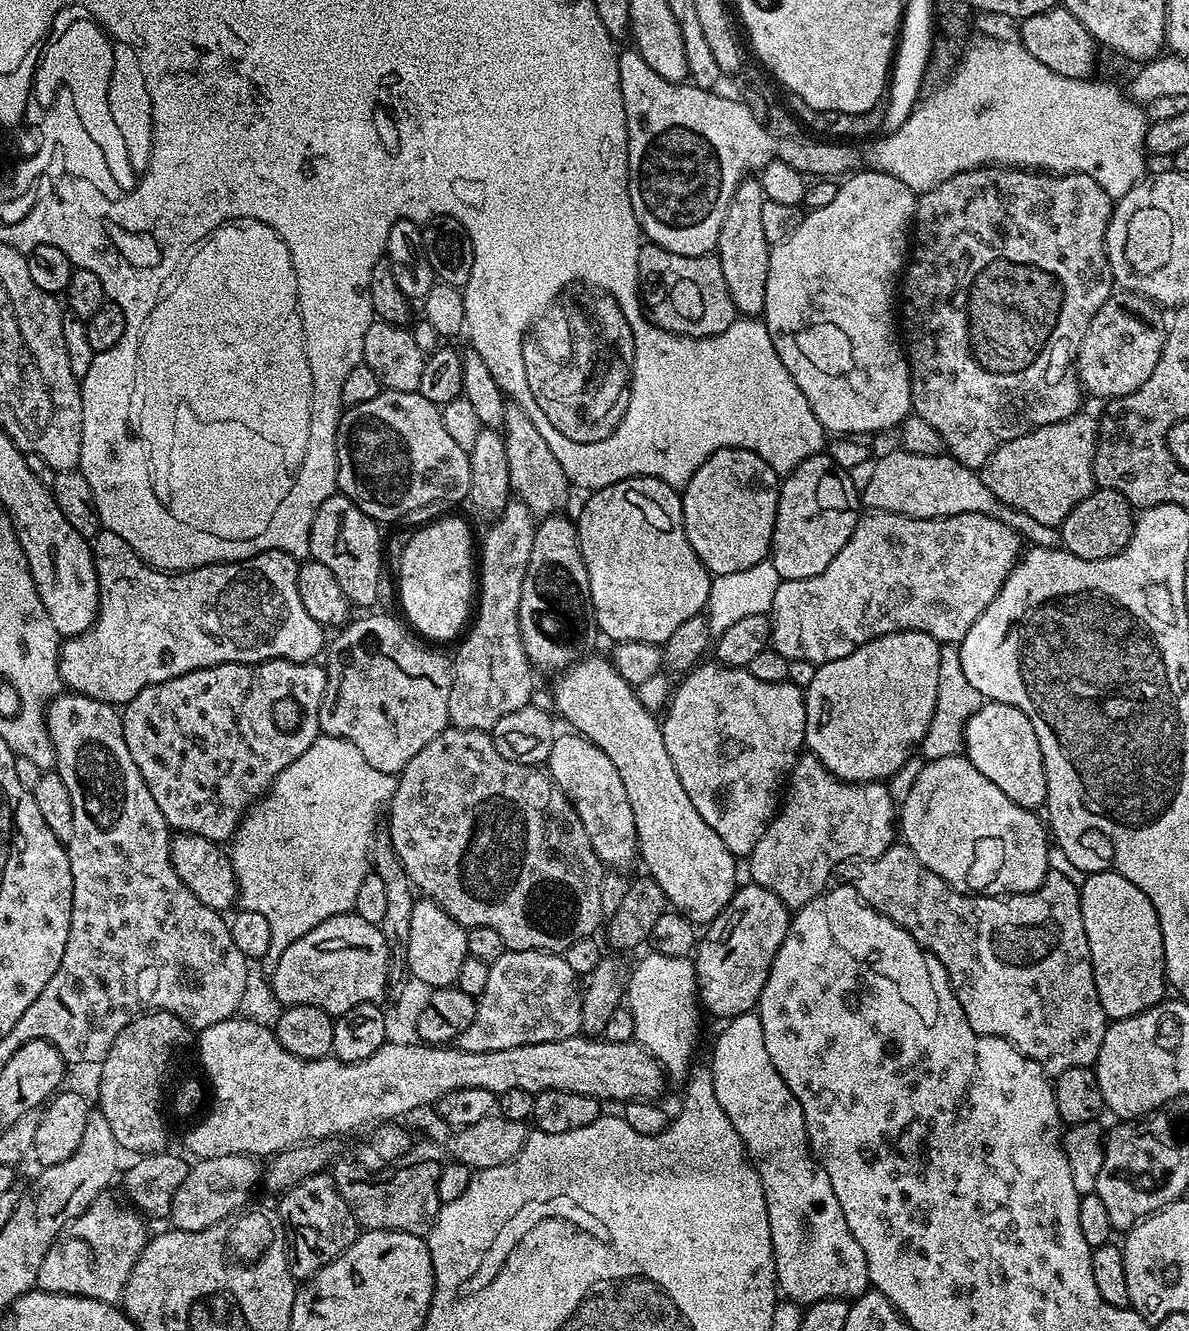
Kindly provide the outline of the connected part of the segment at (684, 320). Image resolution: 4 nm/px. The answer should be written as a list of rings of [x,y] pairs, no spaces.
[[[651,242],[641,243],[638,282],[640,303],[648,319],[667,332],[679,336],[713,336],[722,334],[738,318],[726,290],[726,278],[722,278],[720,257],[715,254],[683,256],[670,254],[670,250]]]

